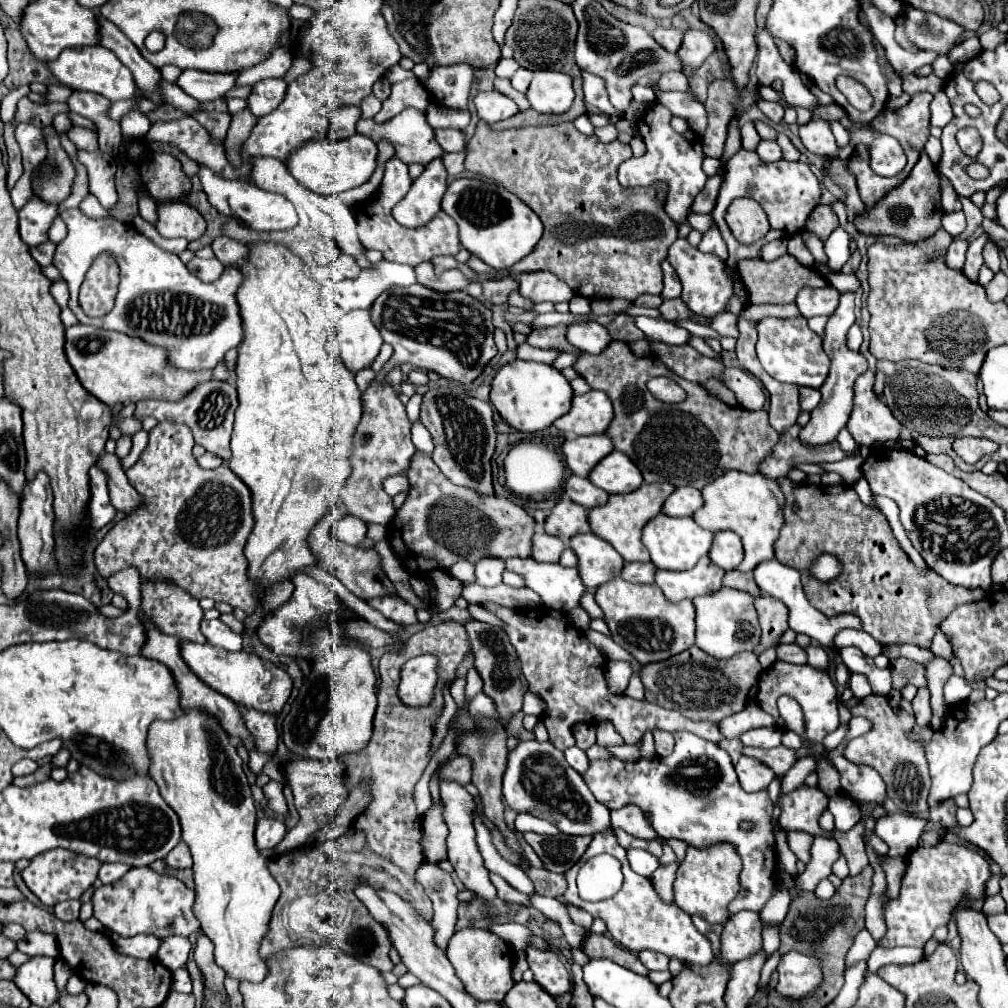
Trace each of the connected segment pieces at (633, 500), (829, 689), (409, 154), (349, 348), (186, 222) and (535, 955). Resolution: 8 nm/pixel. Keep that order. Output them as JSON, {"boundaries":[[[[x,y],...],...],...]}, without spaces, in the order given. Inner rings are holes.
{"boundaries":[[[[656,482],[656,484],[642,484],[638,490],[630,494],[612,494],[606,506],[598,506],[588,512],[590,528],[596,536],[610,542],[626,562],[650,562],[650,554],[640,542],[640,534],[644,524],[660,514],[662,504],[668,498],[668,494],[672,494],[672,490],[674,486],[668,486],[666,482]]],[[[776,660],[770,668],[766,668],[766,670],[760,674],[756,700],[758,700],[758,704],[760,704],[768,714],[772,714],[774,718],[778,718],[776,700],[778,700],[782,694],[788,694],[790,698],[794,698],[794,700],[802,706],[804,722],[806,722],[806,736],[808,736],[814,744],[822,744],[822,740],[826,738],[826,734],[834,732],[834,730],[840,726],[840,716],[838,716],[838,708],[836,708],[838,692],[836,692],[834,682],[830,680],[828,672],[816,670],[816,668],[808,666],[808,664],[798,666],[798,664],[786,664],[786,662]]],[[[406,108],[398,116],[394,116],[388,122],[382,122],[382,124],[378,124],[372,118],[364,118],[364,120],[358,122],[358,128],[356,130],[358,130],[358,134],[364,134],[364,136],[372,138],[374,142],[378,142],[378,138],[384,138],[386,142],[390,142],[394,146],[394,150],[396,150],[396,158],[400,158],[406,164],[418,162],[418,164],[424,164],[426,166],[432,158],[444,154],[444,150],[436,142],[434,128],[426,120],[426,114],[420,112],[420,110],[414,110],[414,108]]],[[[352,310],[338,322],[338,342],[342,348],[342,360],[350,372],[372,366],[380,354],[382,336],[370,320],[368,310]]],[[[166,202],[158,206],[158,214],[160,218],[156,230],[164,238],[198,240],[206,232],[206,220],[192,206]]],[[[526,950],[530,970],[534,972],[534,980],[552,996],[560,998],[564,994],[570,994],[574,990],[574,982],[570,978],[570,972],[560,962],[558,954],[554,950],[540,952],[540,950]]]]}

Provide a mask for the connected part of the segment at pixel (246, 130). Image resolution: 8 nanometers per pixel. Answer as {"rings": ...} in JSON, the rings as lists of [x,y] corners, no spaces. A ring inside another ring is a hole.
{"rings":[[[246,108],[238,114],[232,116],[232,124],[230,124],[230,130],[228,130],[228,136],[224,140],[224,146],[226,146],[226,158],[232,162],[232,166],[242,166],[242,158],[240,158],[240,148],[242,148],[242,142],[244,138],[250,136],[252,128],[256,126],[256,118],[252,116],[252,112]]]}

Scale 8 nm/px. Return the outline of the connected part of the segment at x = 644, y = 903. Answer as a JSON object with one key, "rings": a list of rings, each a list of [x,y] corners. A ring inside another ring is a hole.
{"rings":[[[612,828],[604,830],[604,832],[596,832],[588,850],[584,852],[584,858],[580,858],[580,862],[576,862],[576,866],[572,866],[572,870],[568,870],[566,874],[568,880],[568,890],[564,892],[564,900],[570,904],[576,904],[580,908],[584,908],[588,914],[592,914],[592,918],[602,918],[608,926],[608,932],[612,934],[612,938],[622,944],[626,950],[630,952],[642,952],[642,950],[652,950],[652,952],[662,952],[668,958],[678,958],[682,964],[708,965],[714,959],[710,942],[694,928],[690,916],[680,910],[674,902],[664,902],[656,890],[650,878],[636,874],[626,858],[626,850],[618,844],[618,838],[614,834]],[[596,854],[612,854],[614,858],[618,858],[622,862],[622,870],[624,870],[624,886],[608,900],[602,902],[586,902],[578,896],[576,890],[576,874],[578,868],[592,856]]]}

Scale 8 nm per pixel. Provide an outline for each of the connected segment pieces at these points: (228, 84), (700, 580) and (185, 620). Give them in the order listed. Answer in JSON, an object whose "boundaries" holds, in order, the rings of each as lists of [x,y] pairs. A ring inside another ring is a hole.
{"boundaries":[[[[184,70],[176,84],[198,102],[214,102],[234,86],[236,74],[212,74],[202,70]]],[[[708,556],[700,558],[700,562],[688,572],[668,572],[656,570],[656,586],[664,592],[670,602],[680,602],[684,598],[696,598],[704,594],[714,594],[722,588],[724,570]]],[[[142,580],[142,602],[140,608],[146,614],[146,620],[160,630],[162,634],[176,636],[182,642],[194,642],[194,644],[206,644],[208,640],[200,632],[202,622],[202,608],[198,606],[198,600],[194,600],[190,594],[180,590],[178,586],[172,586],[170,582],[144,582]]]]}

